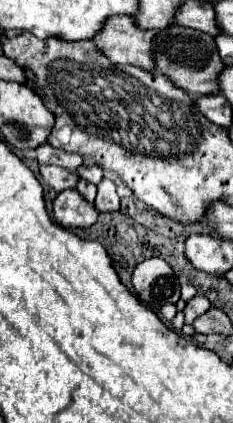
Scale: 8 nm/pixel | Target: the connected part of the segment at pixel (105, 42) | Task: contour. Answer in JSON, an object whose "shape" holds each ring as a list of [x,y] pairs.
{"shape":[[[112,17],[112,21],[104,25],[104,33],[100,33],[94,43],[112,63],[136,65],[154,73],[154,37],[156,31],[140,29],[132,17]]]}

